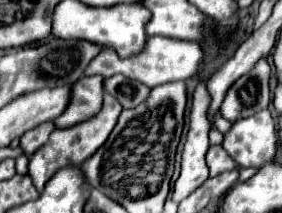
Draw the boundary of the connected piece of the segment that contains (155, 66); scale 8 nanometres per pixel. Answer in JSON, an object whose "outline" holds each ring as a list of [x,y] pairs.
{"outline":[[[150,36],[140,52],[126,56],[126,58],[120,58],[114,48],[102,48],[102,52],[84,70],[84,76],[98,74],[102,78],[110,78],[114,74],[122,74],[122,76],[128,76],[132,80],[140,80],[140,82],[148,84],[150,88],[154,88],[158,84],[192,78],[200,68],[200,60],[202,60],[202,48],[198,42],[174,40],[174,38],[164,38],[164,36]]]}

